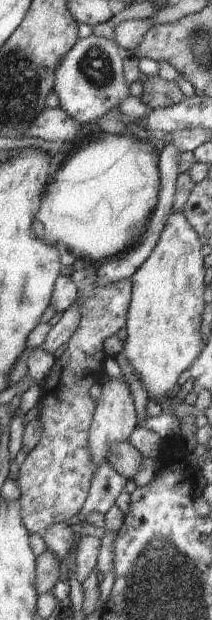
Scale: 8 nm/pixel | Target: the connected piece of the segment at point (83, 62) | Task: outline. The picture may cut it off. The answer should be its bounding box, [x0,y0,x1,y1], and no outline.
[53,33,130,126]

